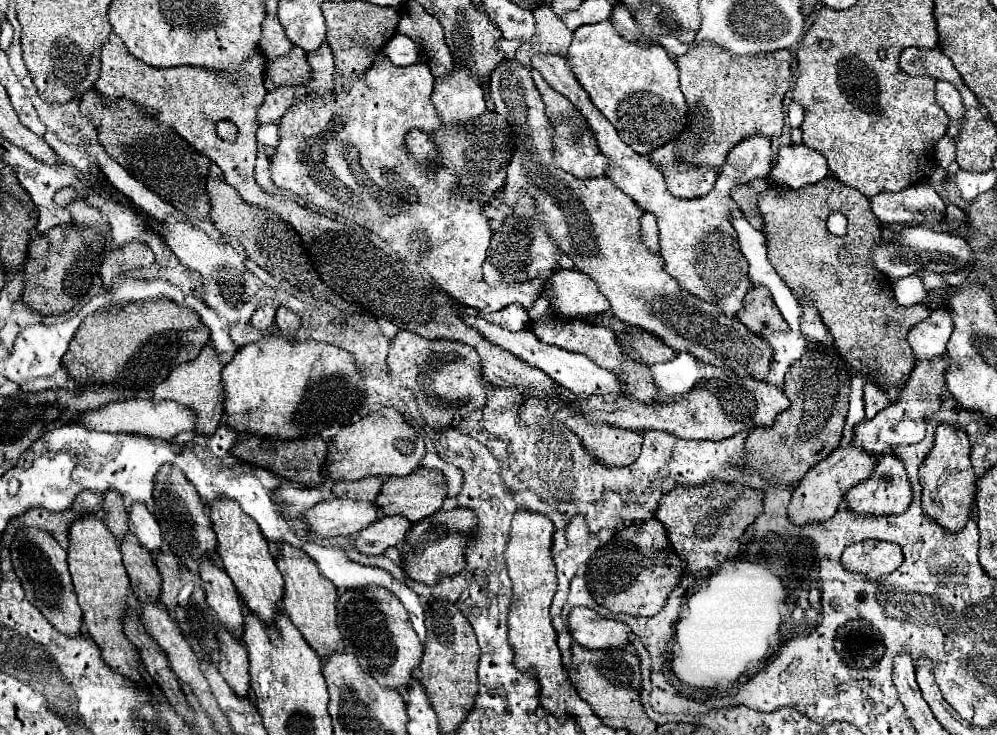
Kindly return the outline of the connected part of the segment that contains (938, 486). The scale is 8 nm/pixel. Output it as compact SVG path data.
M939 424L935 432L935 444L927 454L927 460L923 460L923 464L919 466L919 482L923 486L921 510L923 514L927 514L927 518L939 522L939 526L951 532L963 530L975 504L977 476L973 474L969 454L971 444L967 440L967 434L949 424Z

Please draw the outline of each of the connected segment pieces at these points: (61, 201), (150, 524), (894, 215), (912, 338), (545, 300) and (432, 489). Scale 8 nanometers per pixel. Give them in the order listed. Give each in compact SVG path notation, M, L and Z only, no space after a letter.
M61 188L61 190L55 194L55 204L59 204L59 206L69 206L75 198L77 198L75 188Z
M133 504L129 512L129 522L131 522L131 530L137 536L141 548L145 548L149 554L159 554L163 540L161 540L159 524L151 516L151 512L141 504L139 506Z
M917 182L901 192L881 192L873 196L869 202L875 217L877 216L881 222L887 222L887 224L880 222L879 239L883 239L885 225L892 234L895 234L905 227L925 226L931 229L930 225L937 224L945 218L945 204L933 190L933 186L927 182Z
M939 308L939 310L933 310L925 322L913 326L907 334L907 340L913 348L915 358L927 360L927 358L945 354L951 332L953 332L951 314L947 308Z
M541 296L532 306L531 309L527 310L527 314L529 318L533 321L545 313L548 308L550 307L549 304L549 296Z
M419 468L403 478L387 478L375 498L375 506L379 508L379 512L383 516L403 516L411 524L415 524L415 522L435 514L437 510L441 510L445 494L447 494L447 488L445 488L443 476L437 470Z

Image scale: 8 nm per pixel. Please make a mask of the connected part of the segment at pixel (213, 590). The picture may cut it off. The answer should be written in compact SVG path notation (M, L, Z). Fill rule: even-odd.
M203 558L201 562L201 580L207 594L207 604L215 610L219 622L225 626L231 636L241 640L243 636L243 608L239 602L239 594L231 582L231 578L219 566L213 566L213 560Z

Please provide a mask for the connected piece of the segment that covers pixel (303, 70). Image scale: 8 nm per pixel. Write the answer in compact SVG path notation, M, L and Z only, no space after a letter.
M293 46L291 54L267 62L267 74L277 86L303 86L311 80L311 66L299 46Z

